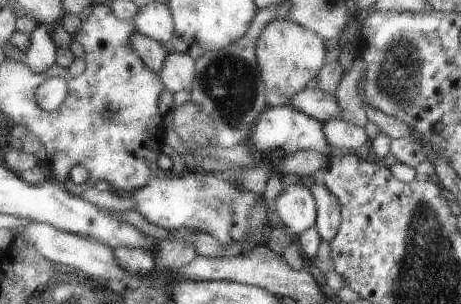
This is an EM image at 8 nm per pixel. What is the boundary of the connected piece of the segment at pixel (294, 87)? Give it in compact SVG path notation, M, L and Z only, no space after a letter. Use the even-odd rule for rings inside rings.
M275 19L263 27L255 43L257 65L266 89L266 103L270 107L285 106L293 93L299 93L315 78L325 63L326 42L317 33L291 19Z

